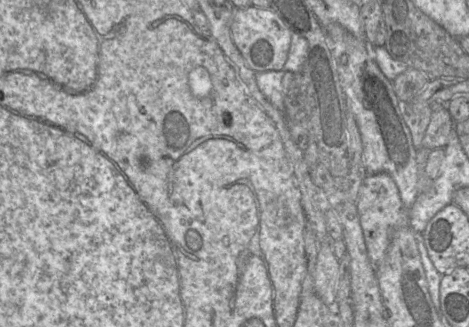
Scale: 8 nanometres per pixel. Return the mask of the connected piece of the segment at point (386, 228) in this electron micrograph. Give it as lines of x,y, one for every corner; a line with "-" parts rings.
386,173
366,175
359,188
356,207
368,257
376,266
385,256
393,232
409,227
409,210
401,200
395,181

